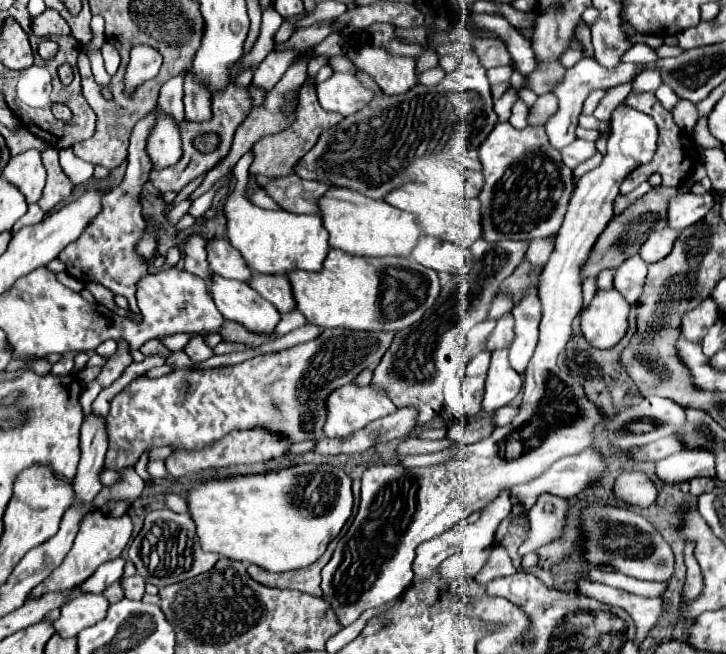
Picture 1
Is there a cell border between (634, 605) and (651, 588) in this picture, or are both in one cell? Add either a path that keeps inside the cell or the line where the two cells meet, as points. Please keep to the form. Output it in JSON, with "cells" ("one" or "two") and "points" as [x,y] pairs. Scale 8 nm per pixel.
{"cells":"two","points":[[586,575],[589,581],[595,583],[613,586],[614,588],[640,596],[660,597]]}

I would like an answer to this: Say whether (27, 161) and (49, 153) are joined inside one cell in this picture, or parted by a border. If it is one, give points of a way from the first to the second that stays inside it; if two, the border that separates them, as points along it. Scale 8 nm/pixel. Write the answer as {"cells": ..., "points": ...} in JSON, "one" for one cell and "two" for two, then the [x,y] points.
{"cells":"two","points":[[38,203],[40,201],[40,198],[42,197],[43,189],[47,180],[47,172],[42,162],[41,153]]}

